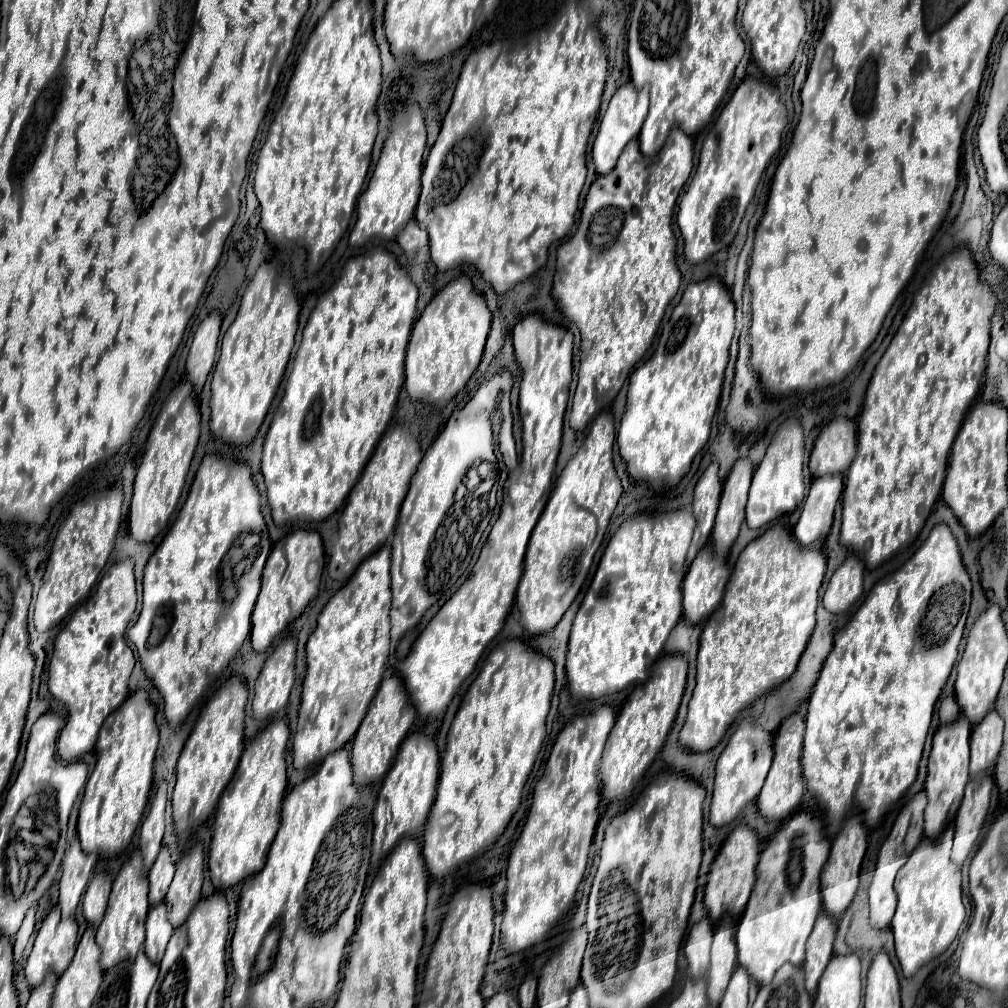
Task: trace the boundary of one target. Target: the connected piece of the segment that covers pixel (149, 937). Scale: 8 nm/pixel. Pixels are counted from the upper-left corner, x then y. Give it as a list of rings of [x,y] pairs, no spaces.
[[[162,902],[150,908],[148,918],[146,918],[146,944],[144,944],[144,950],[150,962],[160,964],[172,932],[174,928],[168,920],[168,906]]]

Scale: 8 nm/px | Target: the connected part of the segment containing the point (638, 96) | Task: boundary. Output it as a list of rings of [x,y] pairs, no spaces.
[[[632,82],[620,86],[616,90],[616,94],[612,96],[610,104],[608,104],[608,110],[600,122],[600,130],[598,130],[598,136],[594,140],[594,146],[592,146],[592,160],[596,164],[596,172],[598,174],[608,174],[614,170],[616,162],[618,162],[618,156],[622,154],[624,146],[638,136],[644,120],[646,120],[646,112],[648,112],[648,90],[636,90]]]

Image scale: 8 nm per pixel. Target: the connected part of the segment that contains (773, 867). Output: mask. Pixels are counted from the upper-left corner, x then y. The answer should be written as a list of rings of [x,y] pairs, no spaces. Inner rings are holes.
[[[806,812],[794,814],[790,820],[782,824],[782,828],[776,832],[776,836],[770,840],[770,844],[762,850],[760,862],[756,868],[758,880],[752,890],[752,896],[748,900],[746,912],[738,924],[736,932],[736,944],[738,944],[738,964],[748,970],[748,974],[758,984],[770,984],[776,970],[790,962],[794,966],[800,966],[804,962],[806,954],[806,940],[812,932],[814,920],[822,908],[822,896],[820,896],[820,872],[822,866],[828,860],[830,854],[830,840],[824,834],[824,824],[816,818],[812,818]]]

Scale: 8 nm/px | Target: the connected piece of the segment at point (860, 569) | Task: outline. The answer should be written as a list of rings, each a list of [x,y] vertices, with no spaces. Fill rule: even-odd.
[[[848,556],[844,564],[832,574],[826,594],[822,598],[824,608],[832,614],[846,612],[862,594],[864,582],[864,562],[860,556]]]

